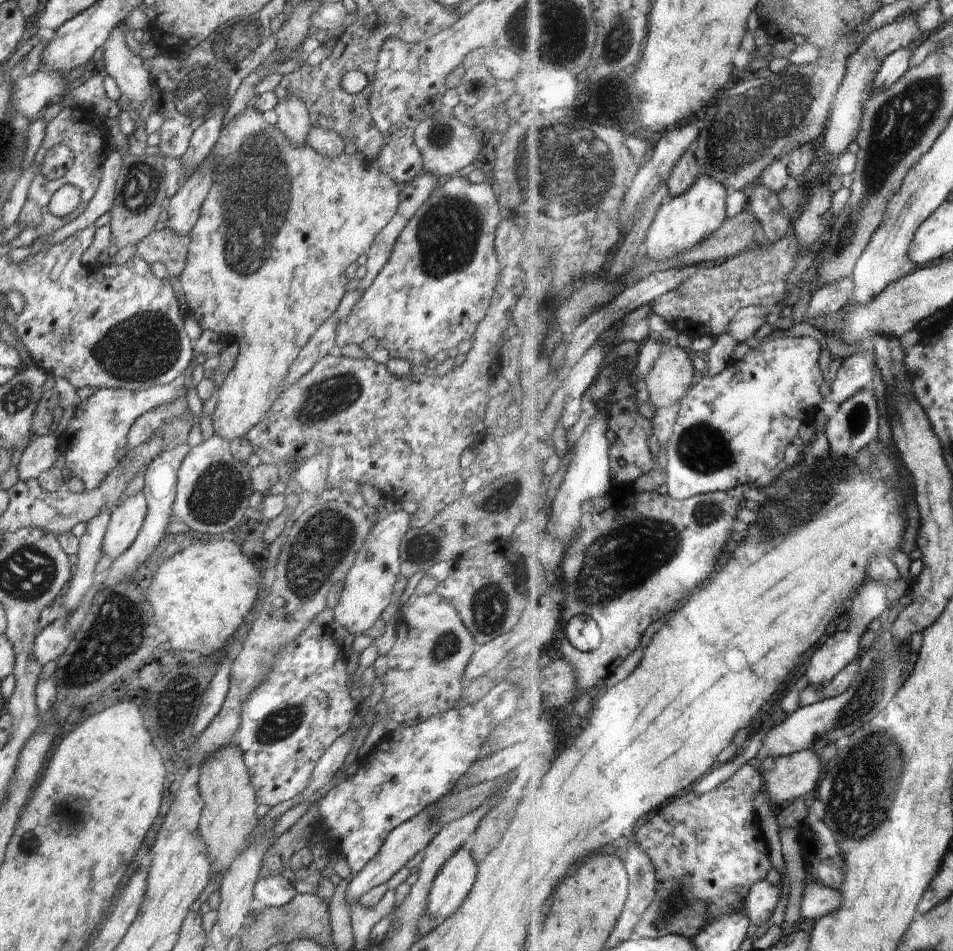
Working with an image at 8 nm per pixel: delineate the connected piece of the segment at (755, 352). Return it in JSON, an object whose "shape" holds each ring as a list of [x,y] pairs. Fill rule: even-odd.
{"shape":[[[784,337],[776,338],[768,342],[764,342],[760,347],[751,349],[742,360],[731,362],[728,368],[715,377],[705,376],[695,384],[692,390],[680,402],[679,415],[675,426],[674,436],[667,444],[668,450],[666,454],[670,459],[668,462],[668,486],[670,486],[670,494],[676,500],[688,500],[696,495],[713,493],[716,491],[729,491],[742,485],[754,486],[766,472],[774,470],[776,466],[780,466],[786,461],[788,447],[796,440],[796,436],[800,436],[800,428],[804,424],[812,424],[820,414],[820,406],[824,404],[824,396],[822,392],[822,384],[824,384],[824,372],[820,368],[820,358],[822,358],[822,342],[812,337]]]}

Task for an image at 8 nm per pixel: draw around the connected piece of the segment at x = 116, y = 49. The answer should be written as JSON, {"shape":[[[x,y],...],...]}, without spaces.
{"shape":[[[126,20],[122,24],[114,27],[108,38],[102,44],[104,53],[102,54],[102,62],[106,67],[106,72],[110,75],[110,78],[114,79],[114,82],[118,85],[122,95],[128,96],[131,100],[132,110],[137,110],[136,115],[139,120],[146,120],[147,116],[153,108],[153,102],[151,98],[151,92],[154,90],[154,86],[151,82],[151,78],[147,68],[143,65],[143,59],[135,54],[124,41],[126,29],[124,25]]]}

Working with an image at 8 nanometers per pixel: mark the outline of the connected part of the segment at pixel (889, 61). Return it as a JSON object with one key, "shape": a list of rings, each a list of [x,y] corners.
{"shape":[[[915,47],[897,50],[884,61],[883,67],[874,81],[872,96],[892,88],[912,68],[910,56],[914,54]]]}

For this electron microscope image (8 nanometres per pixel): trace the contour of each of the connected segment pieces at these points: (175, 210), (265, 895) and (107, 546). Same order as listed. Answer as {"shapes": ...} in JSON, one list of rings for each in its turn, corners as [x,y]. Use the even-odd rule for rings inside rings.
{"shapes":[[[[214,163],[202,165],[194,171],[178,192],[170,196],[166,228],[179,235],[188,235],[198,220],[202,203],[213,183]]],[[[261,874],[254,887],[255,898],[258,898],[264,906],[281,907],[288,904],[298,892],[290,880],[282,875],[268,877]]],[[[143,492],[127,499],[124,504],[111,509],[111,517],[102,541],[103,554],[117,559],[132,546],[143,525],[147,502]]]]}

